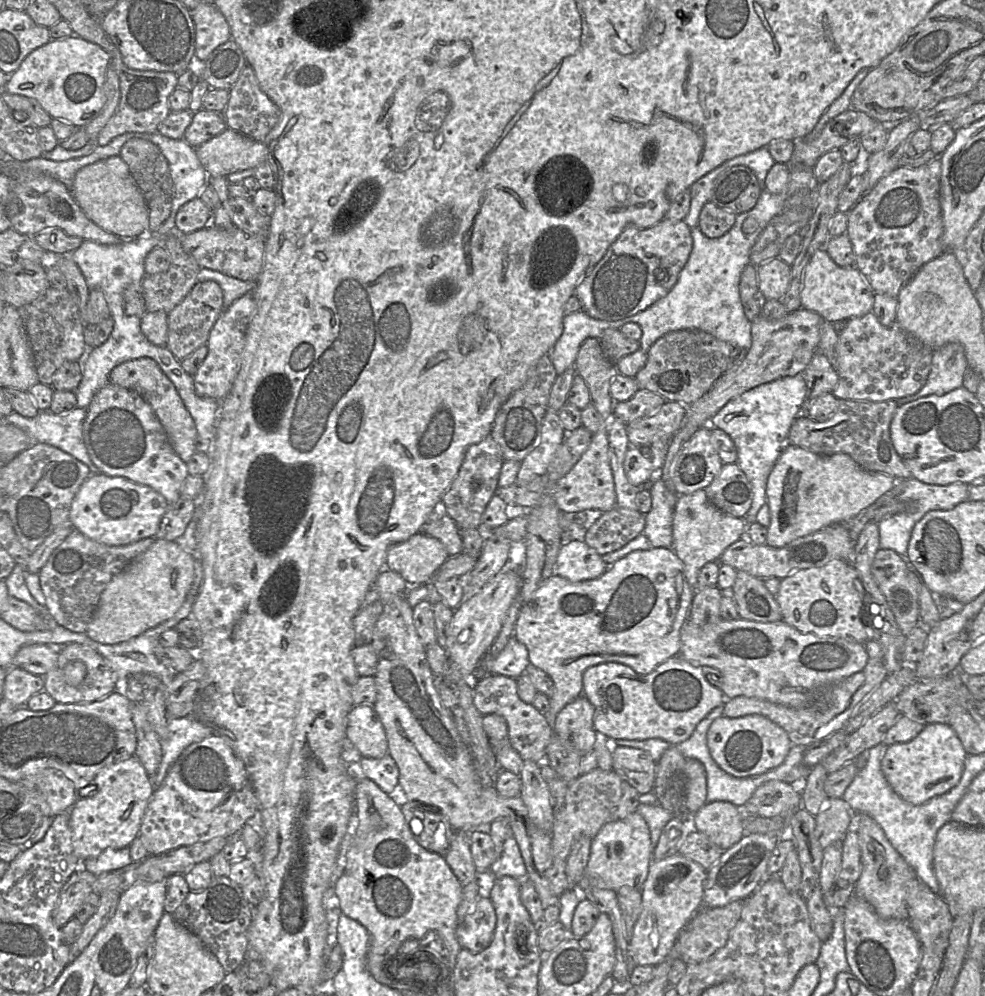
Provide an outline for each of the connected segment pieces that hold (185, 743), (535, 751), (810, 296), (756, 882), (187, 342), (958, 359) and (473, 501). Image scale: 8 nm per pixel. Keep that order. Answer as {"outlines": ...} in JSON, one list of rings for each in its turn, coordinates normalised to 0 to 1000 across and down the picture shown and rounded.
{"outlines":[[[[197,718],[171,722],[171,731],[171,741],[163,744],[164,762],[161,771],[153,780],[156,792],[165,784],[174,768],[192,748],[216,737],[215,732]]],[[[492,678],[487,681],[481,691],[481,707],[490,719],[505,717],[514,723],[516,732],[515,742],[531,764],[552,765],[555,750],[562,737],[560,730],[555,725],[553,719],[546,715],[541,708],[529,703],[526,698],[523,681],[511,678]]],[[[838,250],[829,251],[817,268],[812,289],[813,310],[829,314],[845,325],[872,319],[885,312],[888,293],[868,268],[851,267]]],[[[756,837],[751,844],[734,854],[730,863],[718,874],[714,908],[723,912],[733,911],[764,898],[778,883],[780,864],[791,842],[792,839],[788,838]]],[[[218,282],[201,283],[190,297],[171,315],[169,348],[184,363],[199,350],[209,346],[213,333],[226,312],[226,292]]],[[[962,344],[948,351],[945,371],[939,387],[929,396],[908,401],[913,408],[943,397],[958,397],[978,388],[983,369],[979,348]]],[[[498,437],[478,447],[465,475],[449,500],[447,514],[456,517],[467,531],[485,530],[496,503],[504,496],[511,465],[509,452]]]]}

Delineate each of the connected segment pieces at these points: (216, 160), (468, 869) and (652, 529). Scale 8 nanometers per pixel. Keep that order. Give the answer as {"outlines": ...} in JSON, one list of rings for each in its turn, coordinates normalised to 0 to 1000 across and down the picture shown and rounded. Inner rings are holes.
{"outlines":[[[[230,129],[198,149],[199,156],[212,179],[260,169],[271,162],[272,149],[242,132]]],[[[461,835],[451,861],[470,890],[485,883],[484,872],[478,859],[473,836]]],[[[667,477],[660,490],[661,510],[655,517],[653,534],[631,550],[612,558],[619,569],[639,555],[664,550],[682,550],[683,519],[688,497],[680,493]]]]}

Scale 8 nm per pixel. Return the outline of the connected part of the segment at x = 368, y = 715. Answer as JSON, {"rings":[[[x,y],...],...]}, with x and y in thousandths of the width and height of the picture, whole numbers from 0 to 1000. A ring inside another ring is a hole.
{"rings":[[[378,707],[358,710],[352,720],[351,738],[369,761],[386,762],[394,756],[392,735]]]}

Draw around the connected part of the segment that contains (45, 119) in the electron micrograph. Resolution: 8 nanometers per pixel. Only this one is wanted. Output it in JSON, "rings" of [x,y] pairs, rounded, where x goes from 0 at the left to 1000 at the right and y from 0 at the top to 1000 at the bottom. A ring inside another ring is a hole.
{"rings":[[[6,90],[2,93],[2,98],[12,117],[21,126],[38,129],[51,127],[53,117],[37,99],[12,94]]]}

